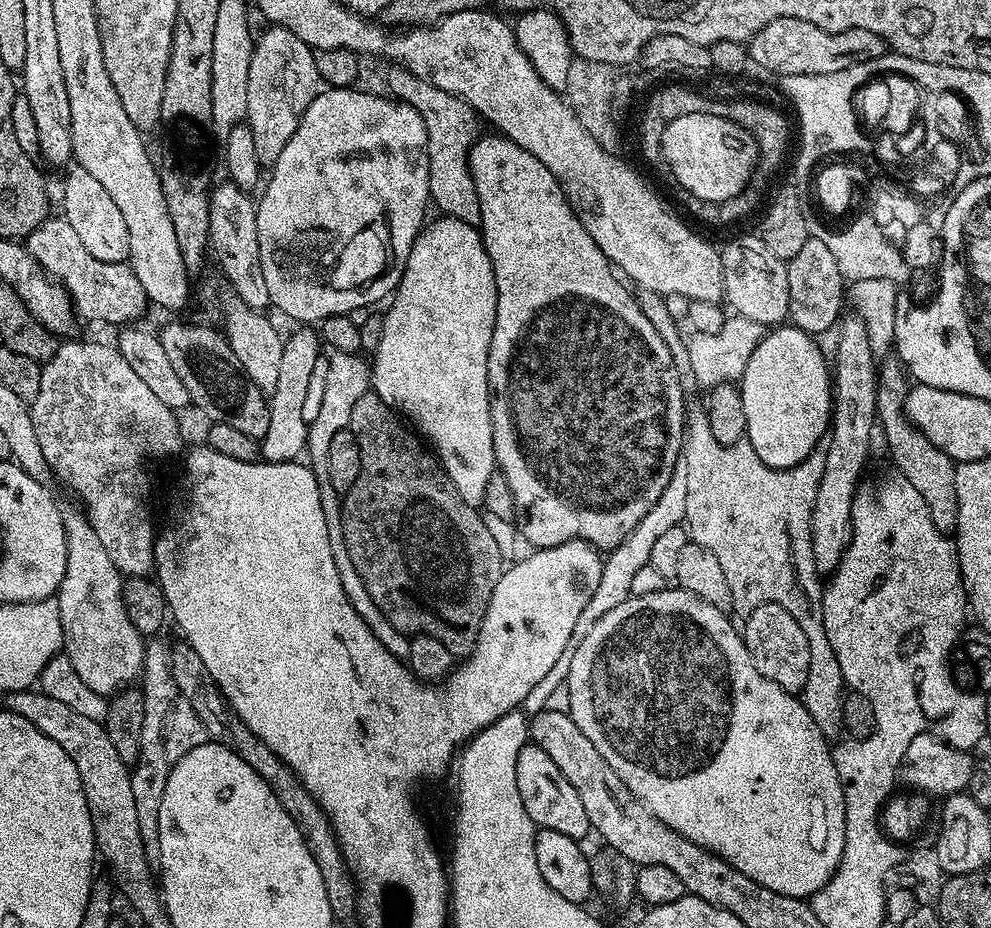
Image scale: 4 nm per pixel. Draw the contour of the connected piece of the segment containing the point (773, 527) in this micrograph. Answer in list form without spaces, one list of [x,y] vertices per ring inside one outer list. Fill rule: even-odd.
[[[689,407],[686,412],[682,453],[682,470],[686,474],[684,524],[691,543],[710,550],[714,558],[718,558],[726,574],[726,582],[730,582],[735,611],[747,614],[763,604],[777,604],[791,614],[798,626],[802,626],[802,634],[806,634],[806,642],[810,642],[810,675],[806,677],[802,699],[821,734],[825,738],[833,738],[844,732],[846,685],[842,666],[838,666],[830,638],[826,638],[822,576],[814,566],[812,549],[812,511],[818,498],[818,486],[822,482],[822,470],[826,470],[827,453],[827,443],[821,442],[795,468],[771,468],[762,462],[762,458],[758,458],[756,451],[747,442],[720,444],[710,432],[708,413],[703,407]]]

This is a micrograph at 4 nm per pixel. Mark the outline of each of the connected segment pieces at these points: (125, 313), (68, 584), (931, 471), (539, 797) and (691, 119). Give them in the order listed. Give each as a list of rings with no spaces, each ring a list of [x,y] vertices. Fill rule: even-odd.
[[[49,218],[44,221],[42,226],[38,226],[26,238],[26,247],[29,254],[38,261],[40,267],[52,277],[53,280],[60,281],[69,296],[72,297],[72,307],[81,317],[88,320],[105,320],[108,324],[115,326],[124,326],[129,322],[136,322],[144,312],[144,307],[149,307],[150,301],[146,290],[142,288],[142,282],[134,275],[131,267],[127,263],[111,264],[102,262],[99,258],[94,258],[89,250],[86,250],[85,244],[78,238],[78,233],[70,226],[65,218]]]
[[[65,507],[62,526],[66,530],[66,574],[55,600],[60,607],[64,631],[63,655],[74,662],[82,682],[105,698],[129,687],[141,675],[144,666],[145,637],[130,622],[122,598],[122,574],[110,562],[106,549],[94,534],[87,515]]]
[[[891,359],[886,361],[884,365],[883,363],[879,365],[876,378],[876,418],[879,427],[881,429],[884,427],[884,440],[888,443],[889,450],[892,451],[892,460],[896,463],[893,464],[895,471],[904,476],[906,482],[910,482],[910,486],[914,486],[914,490],[918,490],[918,494],[922,494],[922,502],[926,502],[926,510],[930,510],[930,516],[938,530],[942,530],[945,534],[953,533],[956,529],[958,518],[957,461],[950,459],[938,446],[934,446],[934,442],[930,442],[930,438],[922,435],[908,421],[908,414],[904,411],[904,403],[908,397],[910,380],[899,359]]]
[[[527,743],[518,754],[518,794],[522,798],[522,806],[526,806],[526,814],[530,814],[533,824],[537,829],[558,830],[558,834],[566,834],[566,838],[578,841],[589,835],[590,825],[586,818],[586,810],[582,806],[582,798],[570,782],[554,766],[550,754],[534,743]]]
[[[686,114],[682,118],[667,121],[662,128],[662,156],[668,163],[676,180],[696,200],[705,200],[710,206],[717,206],[726,200],[734,199],[749,187],[748,179],[757,171],[760,147],[750,133],[733,120],[718,118],[710,114]]]

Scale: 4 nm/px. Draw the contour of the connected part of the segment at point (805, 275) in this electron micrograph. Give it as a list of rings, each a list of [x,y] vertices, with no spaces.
[[[808,239],[806,246],[802,246],[802,250],[798,250],[798,254],[787,261],[787,266],[790,282],[788,314],[791,323],[809,334],[828,332],[832,327],[835,329],[841,319],[840,307],[844,304],[846,281],[838,270],[838,262],[834,262],[834,254],[830,254],[830,249],[826,246],[826,239]]]

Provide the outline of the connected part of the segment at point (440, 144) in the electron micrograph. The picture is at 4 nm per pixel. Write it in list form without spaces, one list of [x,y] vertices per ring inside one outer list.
[[[396,70],[388,76],[387,91],[397,100],[404,101],[422,118],[428,135],[428,161],[432,167],[432,177],[428,194],[433,205],[441,209],[443,215],[476,224],[480,218],[480,203],[476,197],[476,187],[470,171],[470,149],[478,139],[481,121],[476,111],[454,94],[434,86],[428,80],[415,76],[407,70]]]

